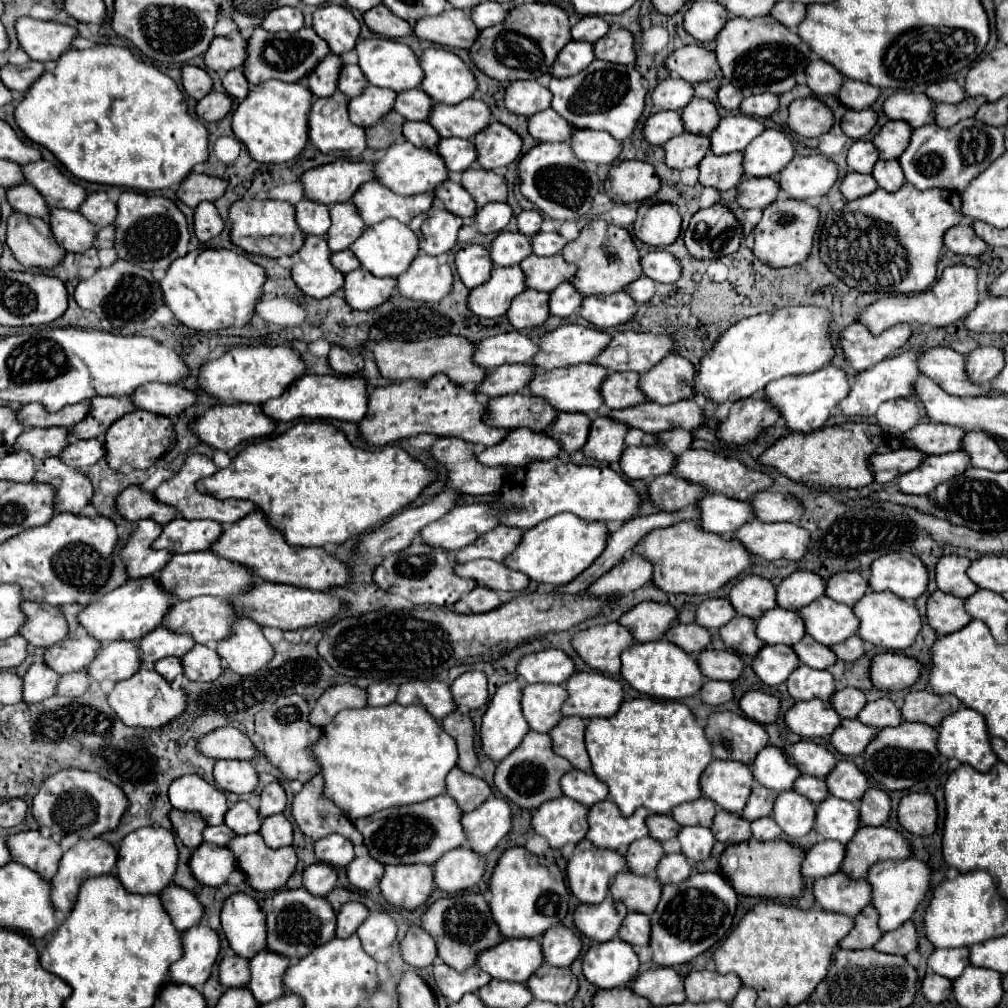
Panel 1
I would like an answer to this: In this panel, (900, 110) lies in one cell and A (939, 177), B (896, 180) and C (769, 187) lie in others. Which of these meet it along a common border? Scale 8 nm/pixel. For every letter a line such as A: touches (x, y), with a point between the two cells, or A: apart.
A: touches (923, 125)
B: apart
C: apart

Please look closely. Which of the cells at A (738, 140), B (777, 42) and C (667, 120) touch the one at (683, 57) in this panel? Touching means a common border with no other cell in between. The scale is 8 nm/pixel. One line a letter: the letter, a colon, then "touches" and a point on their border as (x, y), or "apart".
A: apart
B: touches (716, 60)
C: apart

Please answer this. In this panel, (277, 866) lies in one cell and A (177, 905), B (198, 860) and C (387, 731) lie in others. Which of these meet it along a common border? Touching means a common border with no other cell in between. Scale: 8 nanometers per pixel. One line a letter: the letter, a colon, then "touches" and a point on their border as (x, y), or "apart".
A: apart
B: touches (233, 855)
C: apart

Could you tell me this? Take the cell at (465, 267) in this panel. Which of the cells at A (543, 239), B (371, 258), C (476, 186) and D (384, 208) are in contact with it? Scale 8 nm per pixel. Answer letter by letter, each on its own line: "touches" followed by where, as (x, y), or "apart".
A: apart
B: apart
C: apart
D: apart

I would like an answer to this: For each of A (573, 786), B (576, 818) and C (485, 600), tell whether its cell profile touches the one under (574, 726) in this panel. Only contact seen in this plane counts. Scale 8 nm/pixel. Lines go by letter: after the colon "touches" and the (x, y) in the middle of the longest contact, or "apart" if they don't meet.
A: touches (582, 770)
B: apart
C: apart

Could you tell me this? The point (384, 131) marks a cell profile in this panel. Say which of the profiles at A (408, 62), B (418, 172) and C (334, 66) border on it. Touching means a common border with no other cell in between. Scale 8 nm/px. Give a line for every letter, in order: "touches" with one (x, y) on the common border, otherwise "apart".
A: apart
B: touches (393, 143)
C: apart

